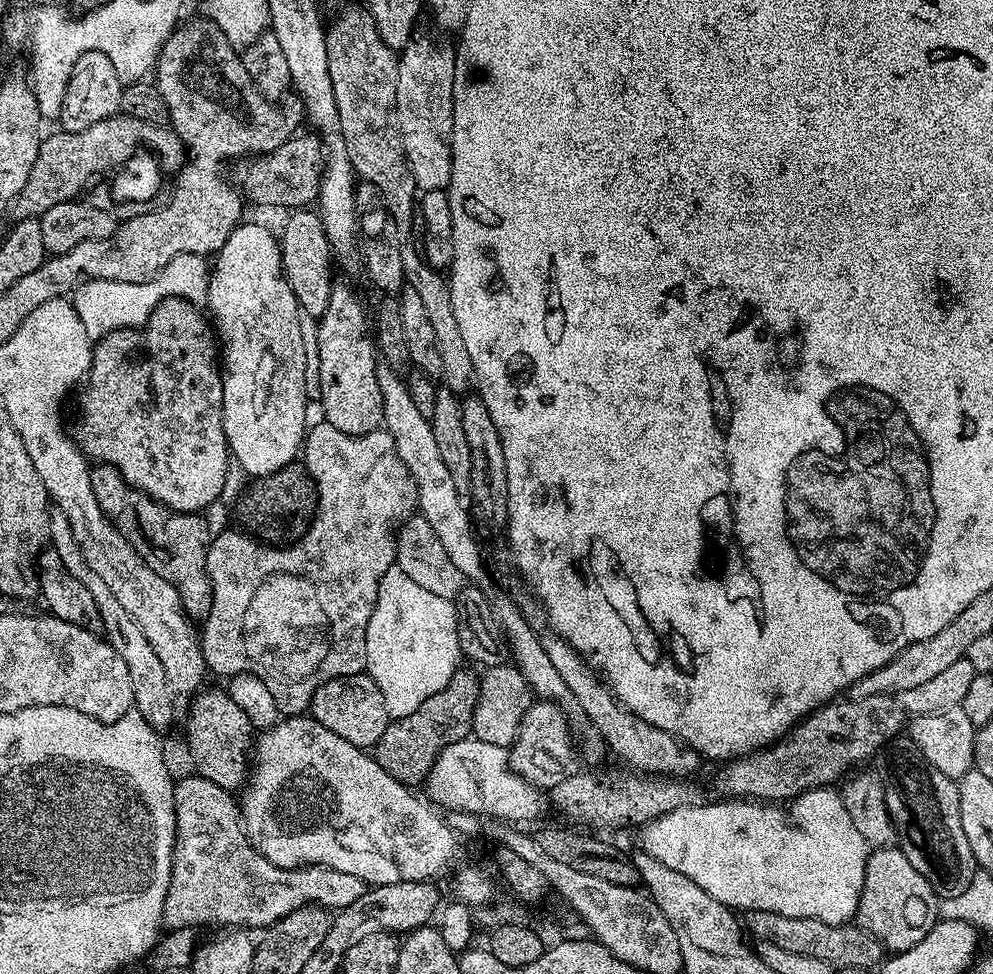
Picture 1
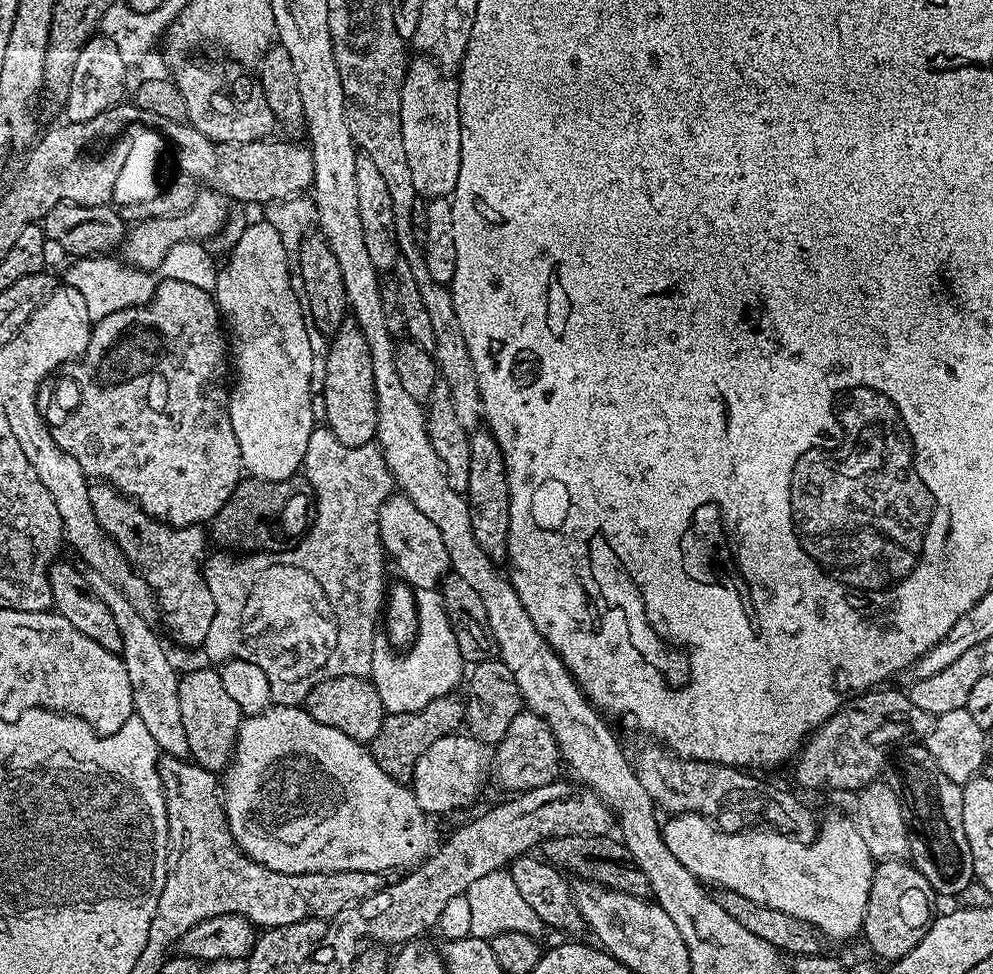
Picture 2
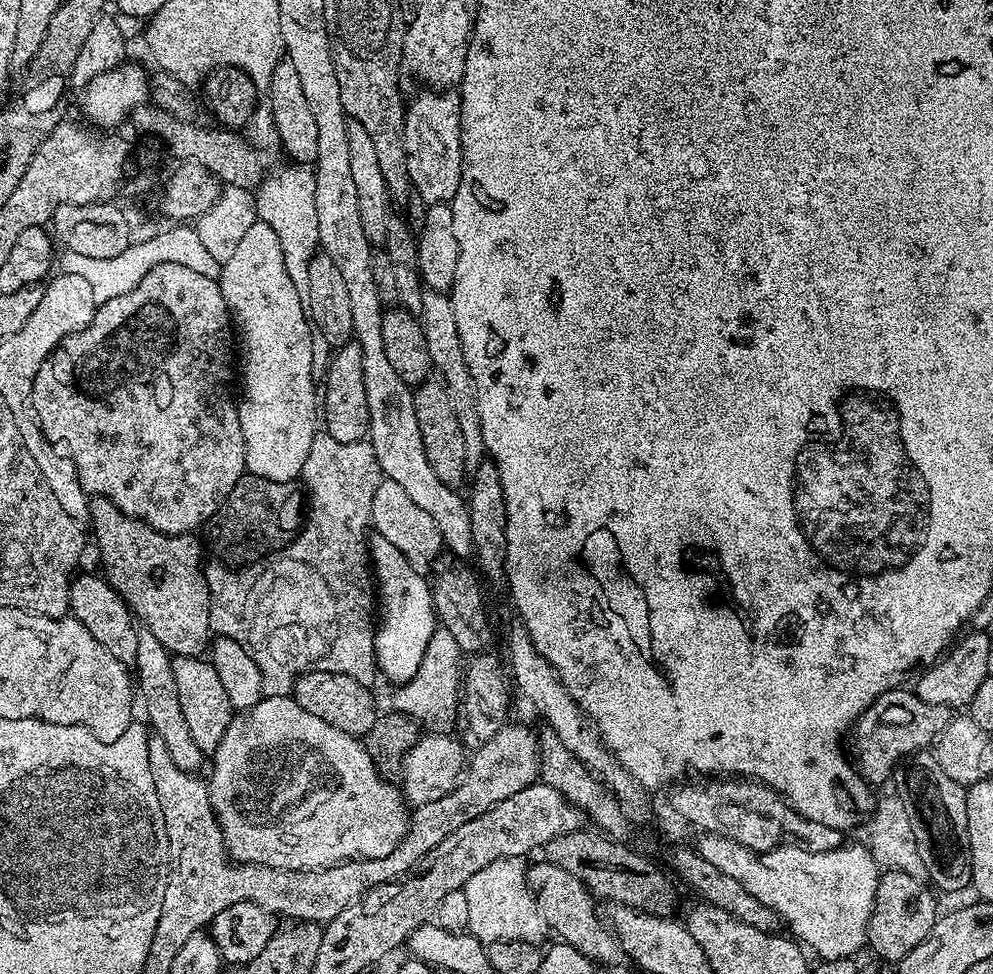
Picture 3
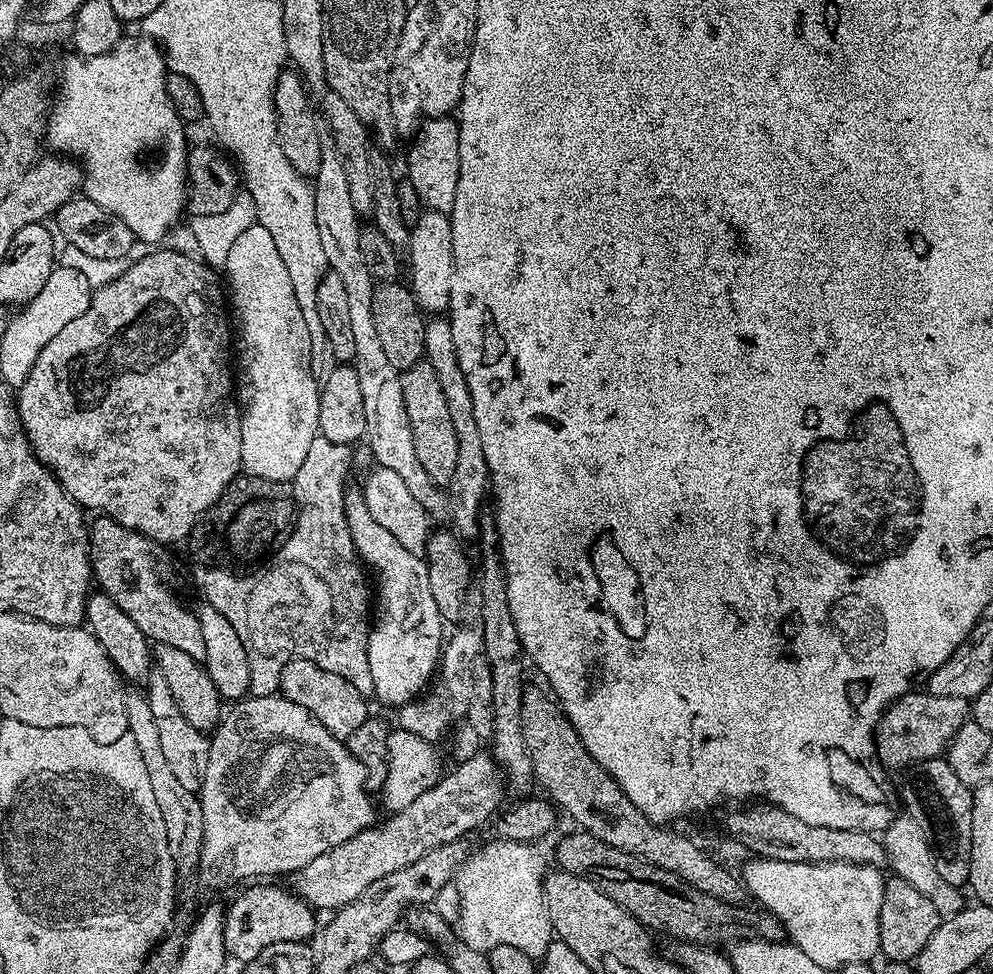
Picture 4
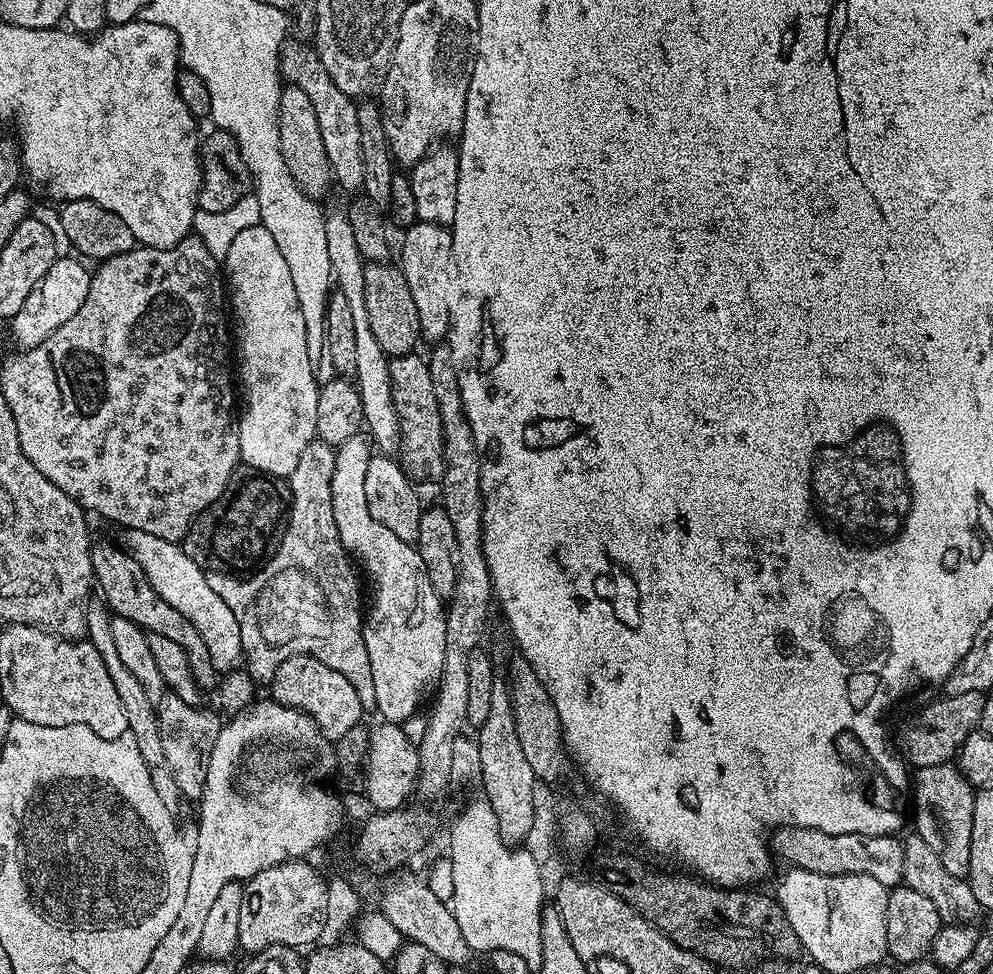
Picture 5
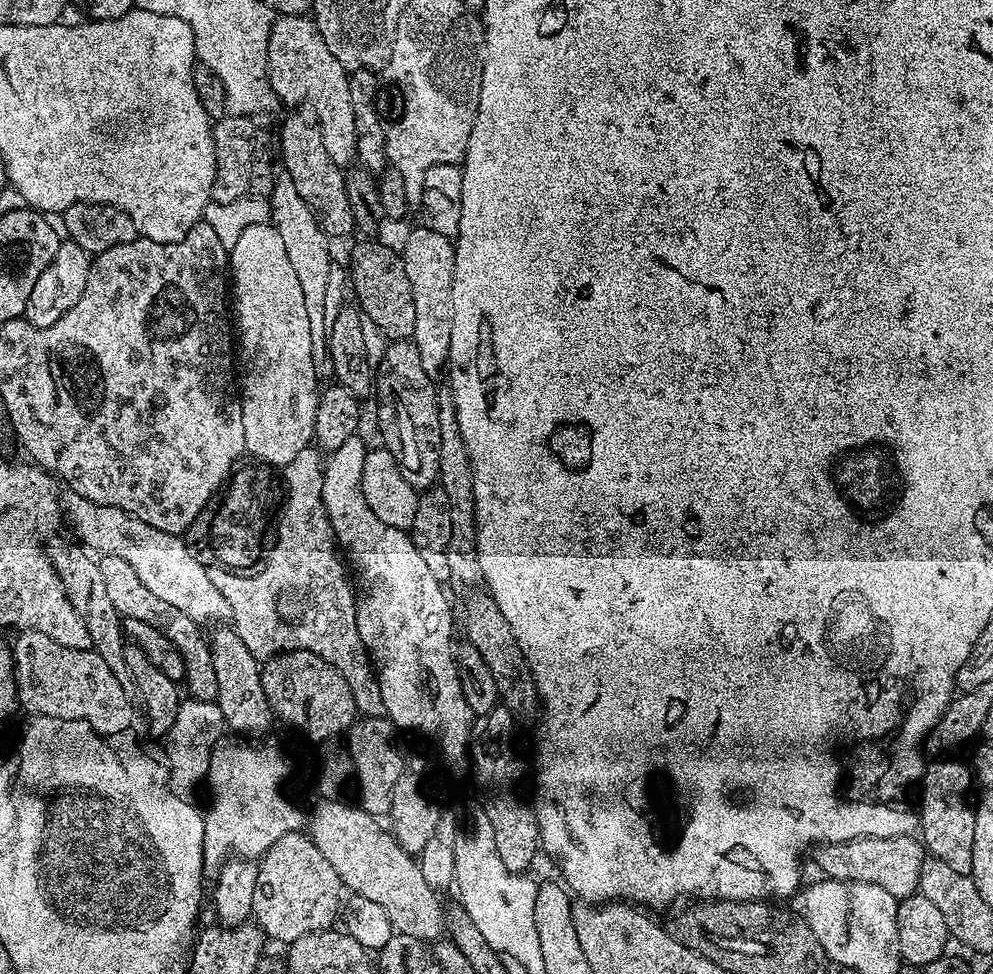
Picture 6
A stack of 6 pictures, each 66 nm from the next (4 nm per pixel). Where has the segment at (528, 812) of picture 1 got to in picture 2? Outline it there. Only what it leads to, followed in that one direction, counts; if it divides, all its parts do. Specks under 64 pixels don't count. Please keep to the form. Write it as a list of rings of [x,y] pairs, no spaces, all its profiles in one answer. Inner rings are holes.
[[[453,734],[438,738],[438,742],[434,742],[434,746],[430,746],[422,758],[418,758],[410,787],[418,798],[418,806],[422,806],[424,812],[450,812],[475,802],[484,784],[484,775],[489,775],[489,772],[489,749],[472,736]]]

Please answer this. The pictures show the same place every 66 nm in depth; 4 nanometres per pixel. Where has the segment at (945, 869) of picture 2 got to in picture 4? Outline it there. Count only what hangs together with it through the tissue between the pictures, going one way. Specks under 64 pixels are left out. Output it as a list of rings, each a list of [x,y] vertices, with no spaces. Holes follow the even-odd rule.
[[[937,758],[935,760],[920,760],[917,764],[907,765],[904,781],[900,784],[900,796],[904,799],[903,811],[926,834],[926,842],[932,851],[934,866],[938,875],[945,882],[950,882],[955,888],[963,889],[970,878],[970,862],[972,861],[972,793],[973,789],[968,788],[958,779],[958,774],[950,770],[947,759]]]

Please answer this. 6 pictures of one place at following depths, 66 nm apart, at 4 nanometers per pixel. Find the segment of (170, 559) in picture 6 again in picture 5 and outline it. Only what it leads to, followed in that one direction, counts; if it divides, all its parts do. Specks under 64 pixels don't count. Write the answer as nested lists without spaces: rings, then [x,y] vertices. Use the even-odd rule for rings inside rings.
[[[133,528],[121,531],[118,543],[125,552],[142,566],[142,574],[154,586],[154,590],[186,622],[190,622],[202,634],[202,642],[206,642],[206,650],[210,650],[210,662],[214,662],[217,673],[227,674],[239,669],[242,664],[244,650],[242,646],[242,635],[239,633],[238,622],[234,618],[234,613],[222,602],[218,594],[214,594],[213,589],[207,582],[208,573],[194,562],[184,552],[183,547],[177,541],[157,538],[154,534],[146,534],[146,530],[134,530]]]

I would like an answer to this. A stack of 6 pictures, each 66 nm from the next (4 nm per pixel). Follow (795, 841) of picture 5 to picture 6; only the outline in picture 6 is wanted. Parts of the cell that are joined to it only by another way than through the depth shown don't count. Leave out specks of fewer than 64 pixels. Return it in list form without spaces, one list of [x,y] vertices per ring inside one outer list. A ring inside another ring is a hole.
[[[915,835],[894,838],[854,838],[837,844],[821,844],[815,849],[816,864],[830,880],[882,886],[898,898],[917,895],[926,849]]]

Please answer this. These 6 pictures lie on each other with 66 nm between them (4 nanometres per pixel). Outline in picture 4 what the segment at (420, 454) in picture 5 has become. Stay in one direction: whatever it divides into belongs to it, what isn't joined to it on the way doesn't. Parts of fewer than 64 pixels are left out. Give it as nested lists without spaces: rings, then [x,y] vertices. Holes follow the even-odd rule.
[[[421,362],[412,368],[403,369],[400,381],[402,398],[406,402],[406,416],[410,418],[410,430],[414,434],[414,450],[418,453],[418,462],[422,462],[422,470],[426,470],[426,474],[430,474],[436,484],[447,486],[450,478],[454,478],[454,469],[458,462],[458,434],[454,434],[454,421],[450,419],[442,386],[438,386],[438,374],[434,374],[434,366]]]

